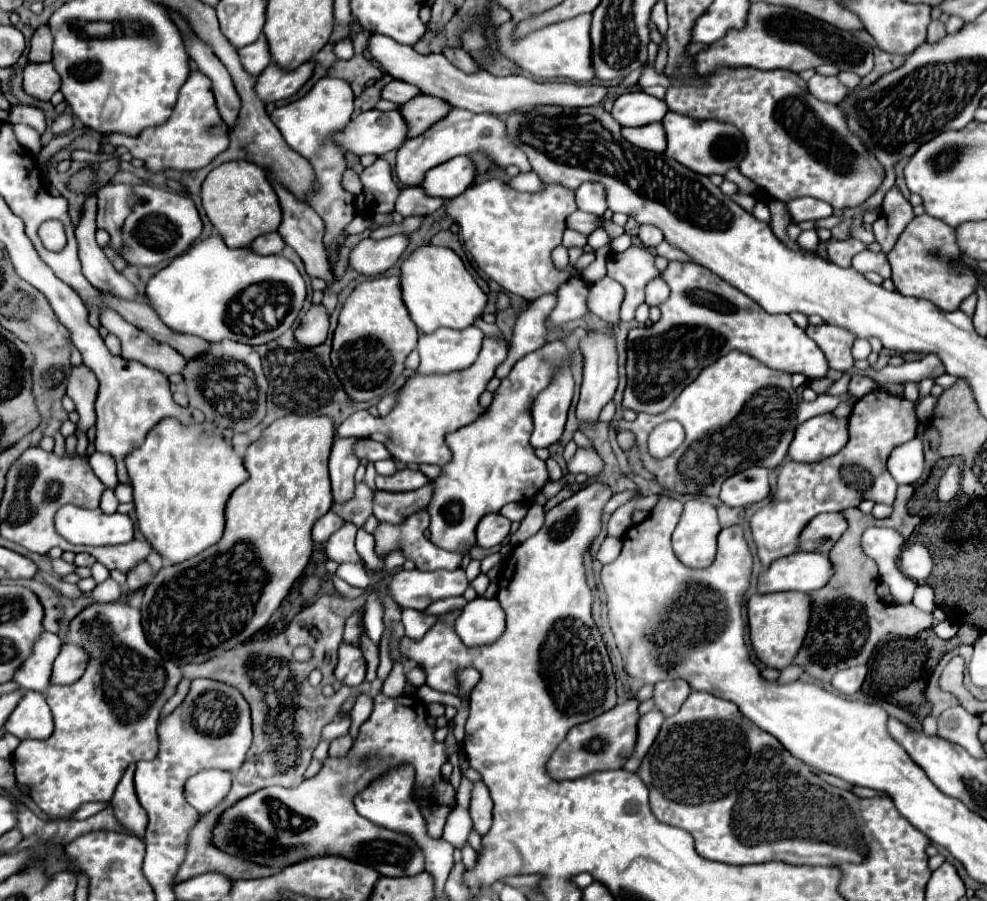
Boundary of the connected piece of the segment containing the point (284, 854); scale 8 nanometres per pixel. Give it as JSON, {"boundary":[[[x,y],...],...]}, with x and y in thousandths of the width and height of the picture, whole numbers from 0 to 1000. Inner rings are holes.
{"boundary":[[[383,770],[383,772],[379,772],[379,786],[377,786],[375,797],[365,806],[365,815],[349,841],[330,841],[324,857],[320,861],[308,866],[300,875],[272,872],[272,875],[263,875],[263,877],[255,879],[247,888],[241,888],[237,895],[229,897],[223,903],[221,912],[215,921],[215,937],[221,943],[231,946],[235,950],[241,950],[251,957],[265,959],[265,961],[282,963],[282,966],[296,961],[300,957],[312,954],[312,952],[320,952],[320,950],[347,950],[351,954],[375,961],[381,968],[385,968],[387,972],[397,972],[397,974],[421,972],[424,968],[430,966],[430,950],[428,950],[426,941],[421,941],[421,937],[417,937],[417,932],[413,932],[413,928],[393,923],[391,919],[385,919],[385,917],[365,908],[357,892],[357,883],[363,881],[365,877],[369,877],[369,872],[373,872],[373,868],[383,863],[389,857],[389,852],[397,852],[397,850],[403,850],[409,846],[419,848],[421,870],[432,870],[438,875],[436,886],[428,888],[428,901],[430,901],[430,908],[434,910],[434,926],[448,928],[452,906],[462,895],[462,877],[458,875],[458,870],[454,870],[446,861],[446,850],[452,846],[452,837],[450,837],[450,826],[440,824],[440,810],[432,804],[432,781],[421,777],[419,772],[393,775],[389,770]]]}

